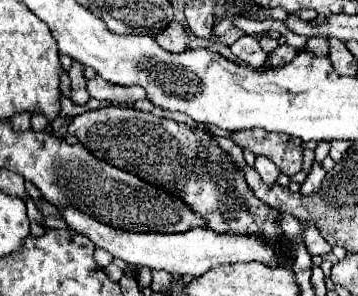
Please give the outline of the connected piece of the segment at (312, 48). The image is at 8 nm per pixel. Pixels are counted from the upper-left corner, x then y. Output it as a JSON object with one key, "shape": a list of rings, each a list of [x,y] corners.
{"shape":[[[313,36],[307,40],[307,46],[303,48],[305,52],[315,52],[317,56],[325,56],[329,52],[329,42],[321,36]]]}

